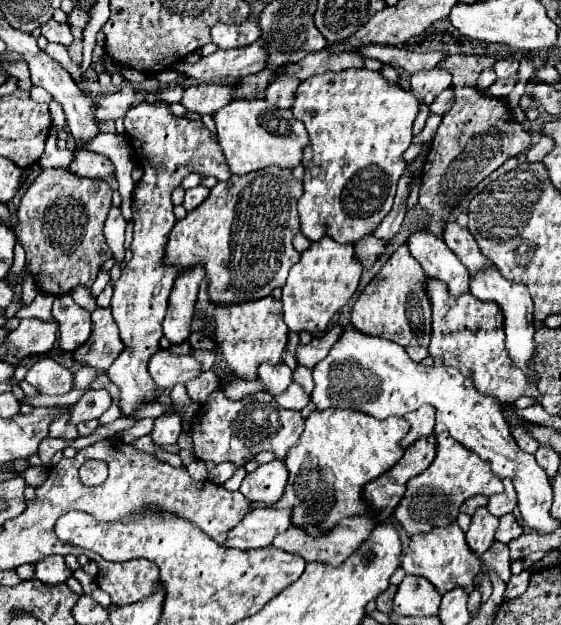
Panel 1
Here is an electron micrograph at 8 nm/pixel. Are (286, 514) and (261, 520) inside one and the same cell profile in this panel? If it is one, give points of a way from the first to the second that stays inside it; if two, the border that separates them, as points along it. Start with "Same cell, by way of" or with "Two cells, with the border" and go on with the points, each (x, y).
Same cell, by way of (274, 523)

